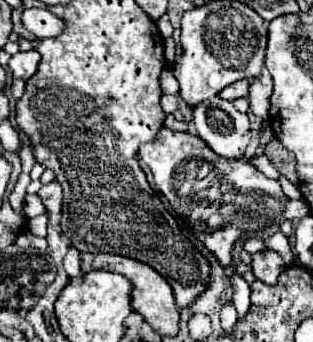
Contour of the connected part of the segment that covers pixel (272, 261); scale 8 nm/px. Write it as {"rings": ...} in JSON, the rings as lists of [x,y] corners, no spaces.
{"rings":[[[267,250],[267,252],[261,252],[261,254],[253,254],[253,274],[265,282],[265,284],[275,284],[281,270],[285,268],[281,256],[273,250]]]}

